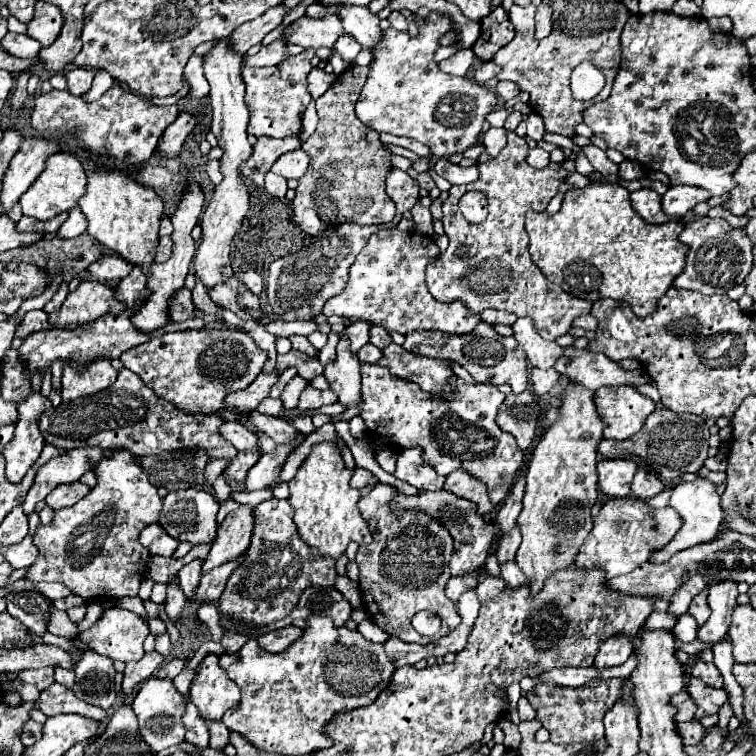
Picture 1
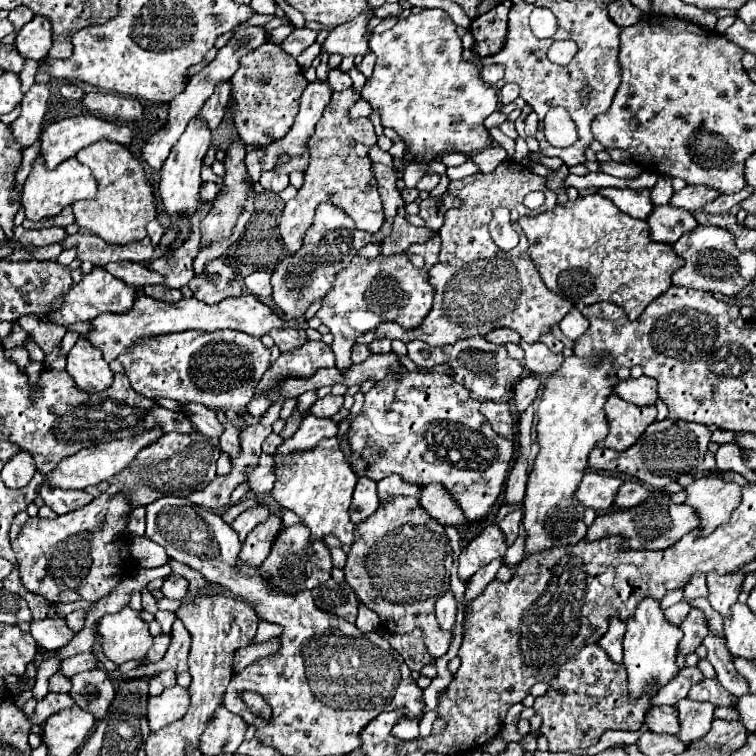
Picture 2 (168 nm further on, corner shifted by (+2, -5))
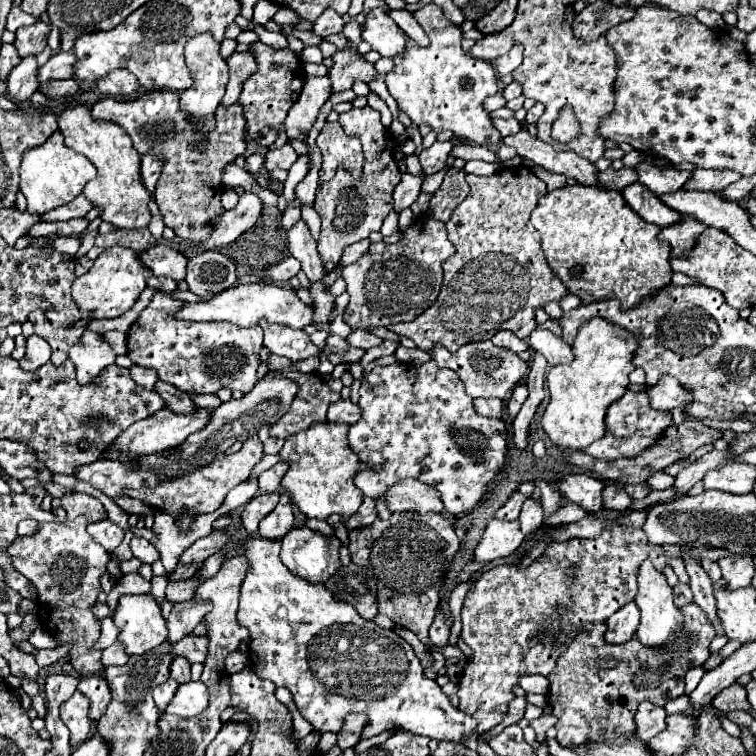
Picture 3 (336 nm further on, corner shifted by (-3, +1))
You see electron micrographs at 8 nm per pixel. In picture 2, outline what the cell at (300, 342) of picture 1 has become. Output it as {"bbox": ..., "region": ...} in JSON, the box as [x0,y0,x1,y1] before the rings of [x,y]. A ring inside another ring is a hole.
{"bbox":[269,328,305,352],"region":[[[277,328],[277,330],[269,332],[269,336],[275,340],[275,344],[279,346],[281,352],[289,352],[289,350],[295,350],[301,344],[305,344],[305,340],[293,328]]]}

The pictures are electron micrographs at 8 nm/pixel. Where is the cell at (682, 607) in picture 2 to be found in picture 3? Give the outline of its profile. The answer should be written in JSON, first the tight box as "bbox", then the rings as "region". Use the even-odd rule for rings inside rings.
{"bbox":[674,582,692,608],"region":[[[678,582],[678,584],[674,586],[674,602],[676,602],[678,608],[682,608],[682,606],[688,604],[688,602],[692,602],[692,590],[690,590],[688,584]]]}

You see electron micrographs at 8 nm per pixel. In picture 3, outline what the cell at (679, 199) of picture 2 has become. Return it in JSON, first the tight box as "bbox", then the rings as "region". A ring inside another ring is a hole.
{"bbox":[686,168,740,192],"region":[[[696,168],[692,178],[690,178],[690,186],[686,186],[686,190],[710,190],[710,192],[722,192],[730,182],[736,182],[740,178],[738,172],[734,170],[704,170],[704,168]]]}

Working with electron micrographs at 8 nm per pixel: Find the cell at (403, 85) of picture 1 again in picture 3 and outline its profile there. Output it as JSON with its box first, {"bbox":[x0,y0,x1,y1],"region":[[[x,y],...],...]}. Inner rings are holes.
{"bbox":[386,4,502,146],"region":[[[426,4],[414,12],[414,18],[428,34],[430,46],[422,48],[408,40],[406,54],[402,54],[402,58],[394,58],[396,68],[386,74],[386,86],[398,102],[398,108],[404,110],[412,122],[430,124],[436,132],[452,130],[456,138],[480,146],[498,144],[502,136],[494,130],[490,116],[482,108],[484,98],[498,92],[498,72],[492,64],[476,60],[462,50],[462,30],[450,26],[442,10],[436,6]]]}

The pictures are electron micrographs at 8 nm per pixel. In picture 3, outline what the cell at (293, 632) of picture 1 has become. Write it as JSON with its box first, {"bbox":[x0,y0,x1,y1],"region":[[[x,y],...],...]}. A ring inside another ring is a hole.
{"bbox":[224,652,248,674],"region":[[[242,652],[228,654],[226,660],[224,660],[224,666],[226,666],[226,672],[228,674],[234,674],[234,672],[242,670],[246,664],[248,664],[248,654],[242,654]]]}

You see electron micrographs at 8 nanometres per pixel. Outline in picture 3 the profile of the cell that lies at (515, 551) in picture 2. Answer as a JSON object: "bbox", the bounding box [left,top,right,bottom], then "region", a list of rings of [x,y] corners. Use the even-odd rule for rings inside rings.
{"bbox":[520,498,542,534],"region":[[[528,498],[522,506],[522,512],[520,512],[520,524],[522,524],[522,532],[524,534],[530,534],[534,532],[536,528],[542,526],[542,504],[538,500],[532,500]]]}

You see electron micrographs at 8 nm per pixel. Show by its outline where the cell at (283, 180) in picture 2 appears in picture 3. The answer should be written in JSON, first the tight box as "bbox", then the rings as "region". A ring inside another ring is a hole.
{"bbox":[266,144,298,172],"region":[[[284,144],[282,148],[276,148],[272,152],[268,152],[266,156],[266,168],[268,172],[272,172],[274,168],[282,168],[282,170],[290,170],[290,166],[296,162],[298,154],[294,152],[294,148],[290,144]]]}

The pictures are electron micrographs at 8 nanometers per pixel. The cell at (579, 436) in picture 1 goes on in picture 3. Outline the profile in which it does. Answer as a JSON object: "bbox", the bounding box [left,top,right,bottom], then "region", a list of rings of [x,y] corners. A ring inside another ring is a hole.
{"bbox":[542,318,638,450],"region":[[[592,318],[580,326],[572,350],[576,354],[574,362],[554,366],[548,372],[550,404],[542,416],[542,428],[554,446],[582,450],[606,432],[606,410],[624,396],[630,384],[628,376],[634,370],[632,360],[638,350],[638,338],[604,318]]]}

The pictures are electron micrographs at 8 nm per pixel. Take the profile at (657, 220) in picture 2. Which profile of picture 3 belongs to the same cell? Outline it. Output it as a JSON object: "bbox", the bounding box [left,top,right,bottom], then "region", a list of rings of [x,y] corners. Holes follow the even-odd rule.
{"bbox":[658,216,706,258],"region":[[[684,216],[682,222],[678,222],[678,226],[670,226],[666,230],[662,230],[658,234],[658,238],[666,240],[672,246],[672,256],[686,258],[690,254],[690,250],[694,248],[696,238],[702,234],[702,230],[706,230],[706,226],[702,226],[702,222],[694,222],[694,218]]]}

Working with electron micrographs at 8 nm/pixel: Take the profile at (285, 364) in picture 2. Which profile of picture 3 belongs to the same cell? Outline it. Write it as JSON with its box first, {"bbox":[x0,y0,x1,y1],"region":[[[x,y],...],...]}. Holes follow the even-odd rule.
{"bbox":[324,336,366,364],"region":[[[328,336],[324,354],[330,358],[332,364],[340,364],[340,362],[358,362],[366,352],[360,348],[352,348],[344,338]]]}

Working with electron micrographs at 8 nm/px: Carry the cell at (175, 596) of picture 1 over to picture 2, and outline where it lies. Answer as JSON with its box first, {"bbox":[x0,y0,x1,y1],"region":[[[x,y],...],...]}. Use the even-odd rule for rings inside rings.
{"bbox":[161,574,189,600],"region":[[[171,574],[163,586],[161,586],[161,592],[165,598],[171,598],[171,600],[183,600],[189,592],[187,588],[187,580],[183,576],[177,576],[177,574]]]}

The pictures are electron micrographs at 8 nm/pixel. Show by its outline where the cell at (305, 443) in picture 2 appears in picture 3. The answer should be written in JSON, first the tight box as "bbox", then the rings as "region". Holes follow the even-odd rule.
{"bbox":[328,398,362,424],"region":[[[340,398],[340,400],[334,402],[334,404],[330,404],[330,410],[328,410],[328,420],[348,422],[348,424],[358,422],[360,416],[362,416],[360,406],[354,404],[352,400],[344,400],[344,398]]]}

